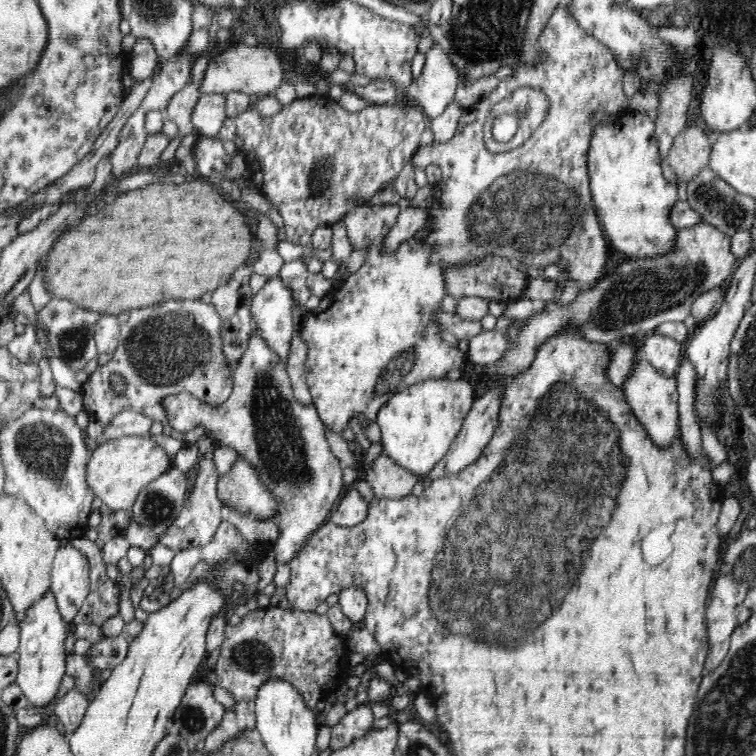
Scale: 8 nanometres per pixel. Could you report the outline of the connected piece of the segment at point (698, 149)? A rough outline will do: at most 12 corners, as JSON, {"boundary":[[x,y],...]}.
{"boundary":[[686,128],[668,162],[688,182],[709,166],[710,133]]}

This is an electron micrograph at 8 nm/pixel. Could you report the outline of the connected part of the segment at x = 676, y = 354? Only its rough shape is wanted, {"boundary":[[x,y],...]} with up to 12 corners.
{"boundary":[[655,331],[640,354],[659,373],[674,377],[683,343]]}

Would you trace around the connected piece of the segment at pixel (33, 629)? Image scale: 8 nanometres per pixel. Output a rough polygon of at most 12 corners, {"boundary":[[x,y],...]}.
{"boundary":[[54,594],[18,626],[16,685],[42,710],[65,674],[64,623]]}

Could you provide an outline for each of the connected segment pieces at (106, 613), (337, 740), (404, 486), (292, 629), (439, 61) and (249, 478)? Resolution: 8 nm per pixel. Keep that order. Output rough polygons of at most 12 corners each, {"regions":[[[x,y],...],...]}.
{"regions":[[[71,541],[88,558],[90,591],[73,624],[103,626],[119,614],[121,592],[106,573],[100,546]],[[371,704],[331,726],[330,748],[344,748],[372,727]],[[384,452],[363,477],[375,496],[399,499],[412,494],[420,478]],[[260,607],[214,669],[236,702],[269,677],[314,710],[348,680],[327,614]],[[436,41],[405,88],[430,122],[454,102],[459,75]],[[238,454],[219,476],[224,512],[245,509],[259,521],[277,513],[275,498]]]}

